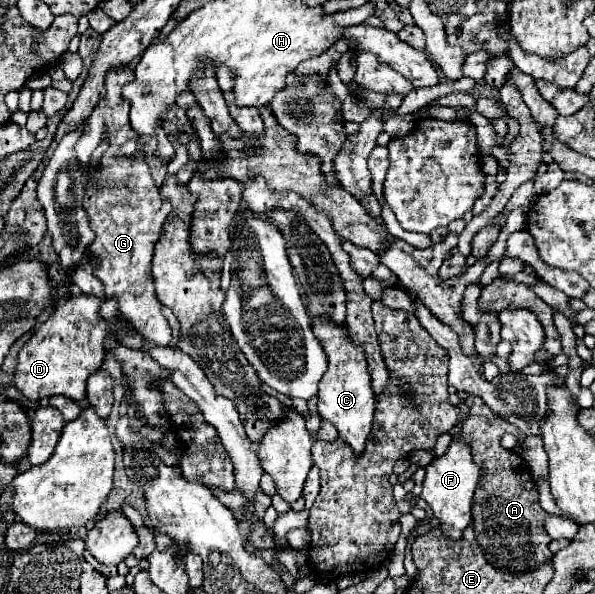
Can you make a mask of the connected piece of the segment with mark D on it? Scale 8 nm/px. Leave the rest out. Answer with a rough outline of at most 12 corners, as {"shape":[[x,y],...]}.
{"shape":[[100,298],[60,302],[22,346],[30,400],[86,398],[106,358]]}

